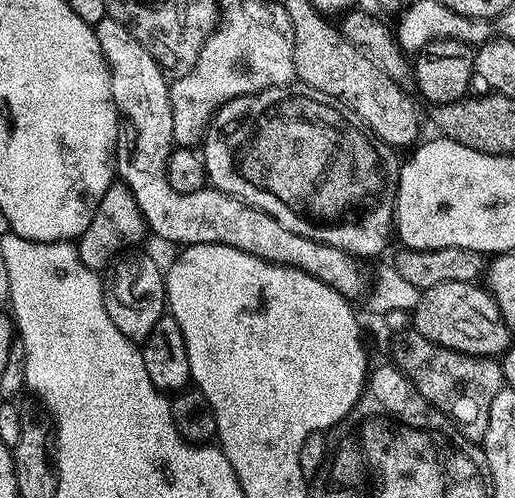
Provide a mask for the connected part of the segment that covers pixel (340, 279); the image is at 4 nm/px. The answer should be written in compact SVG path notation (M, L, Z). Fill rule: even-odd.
M109 18L93 25L96 38L100 42L100 50L104 54L106 64L110 67L110 89L114 95L114 105L118 108L118 115L124 121L118 143L116 145L116 176L126 189L134 195L136 206L146 220L146 227L162 240L177 246L191 244L223 244L232 246L236 250L244 250L270 264L289 264L291 268L299 268L302 272L312 274L314 278L332 286L339 294L351 302L357 302L366 291L372 288L372 276L366 273L366 268L359 257L351 252L340 250L336 246L328 246L328 242L316 242L312 238L304 238L304 234L296 234L288 230L288 226L280 226L276 218L264 214L264 210L254 208L234 196L228 196L217 190L203 190L196 194L176 194L172 186L168 186L166 163L172 149L175 147L174 126L172 122L172 102L170 101L171 81L162 67L136 42L128 29L120 22ZM210 204L214 204L214 220L210 220Z

